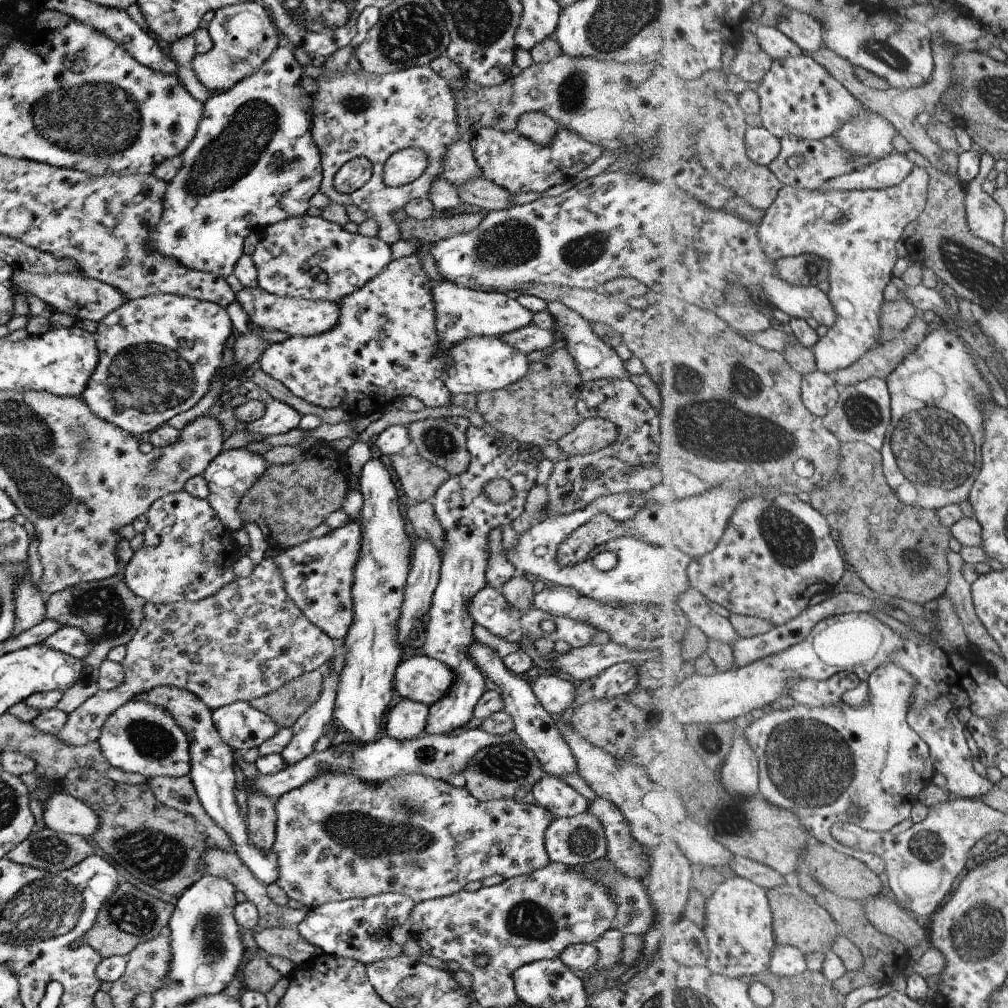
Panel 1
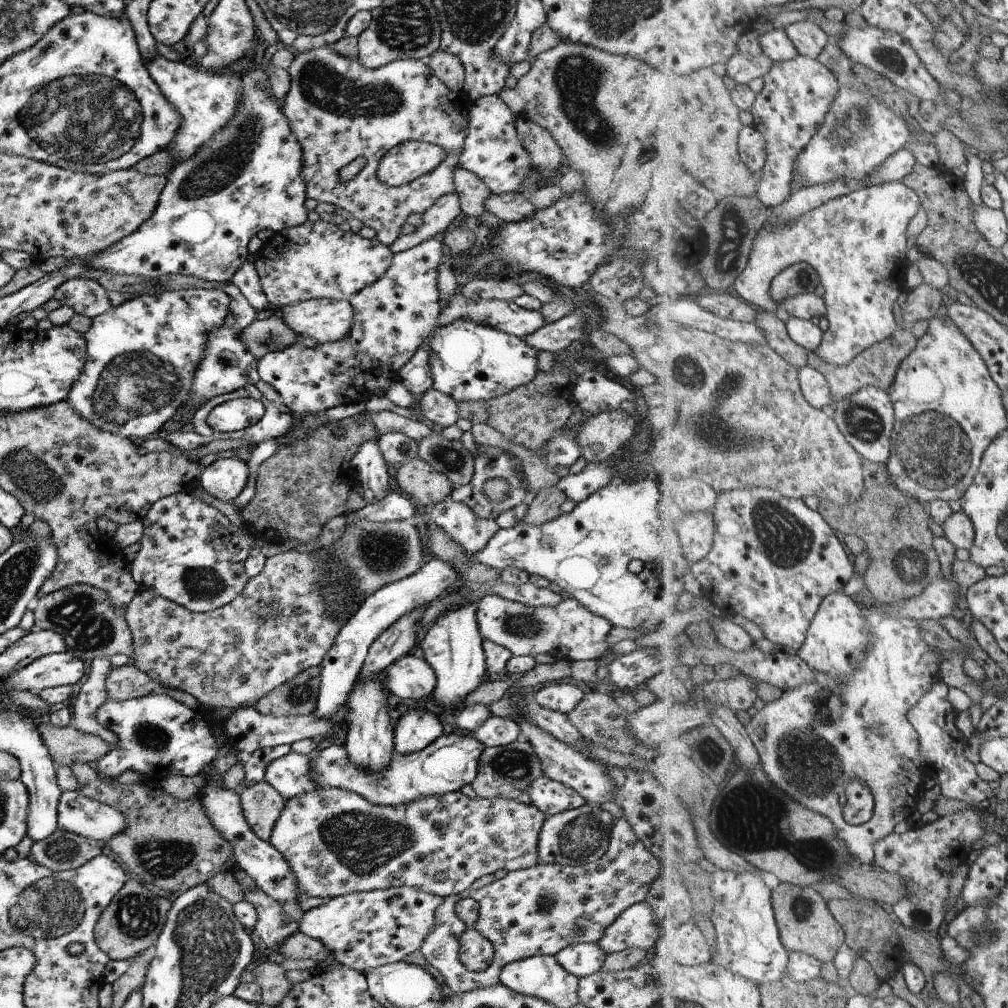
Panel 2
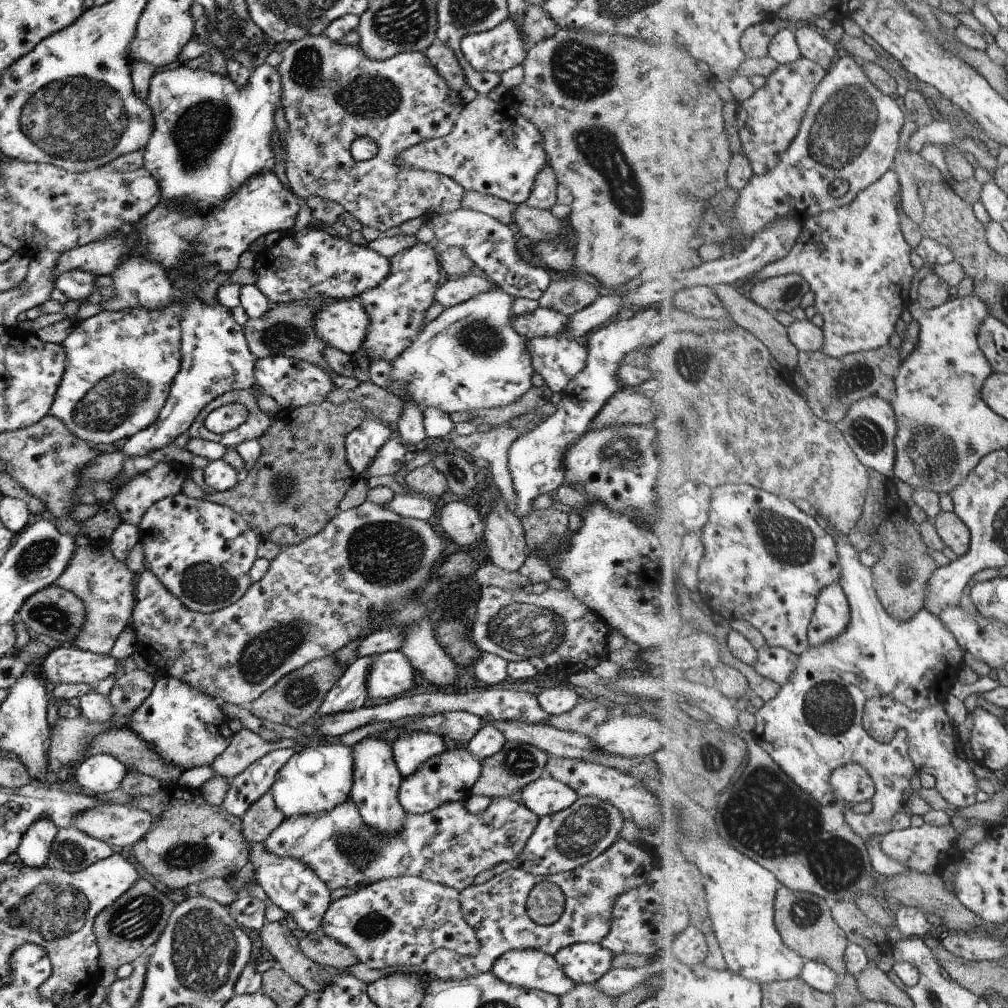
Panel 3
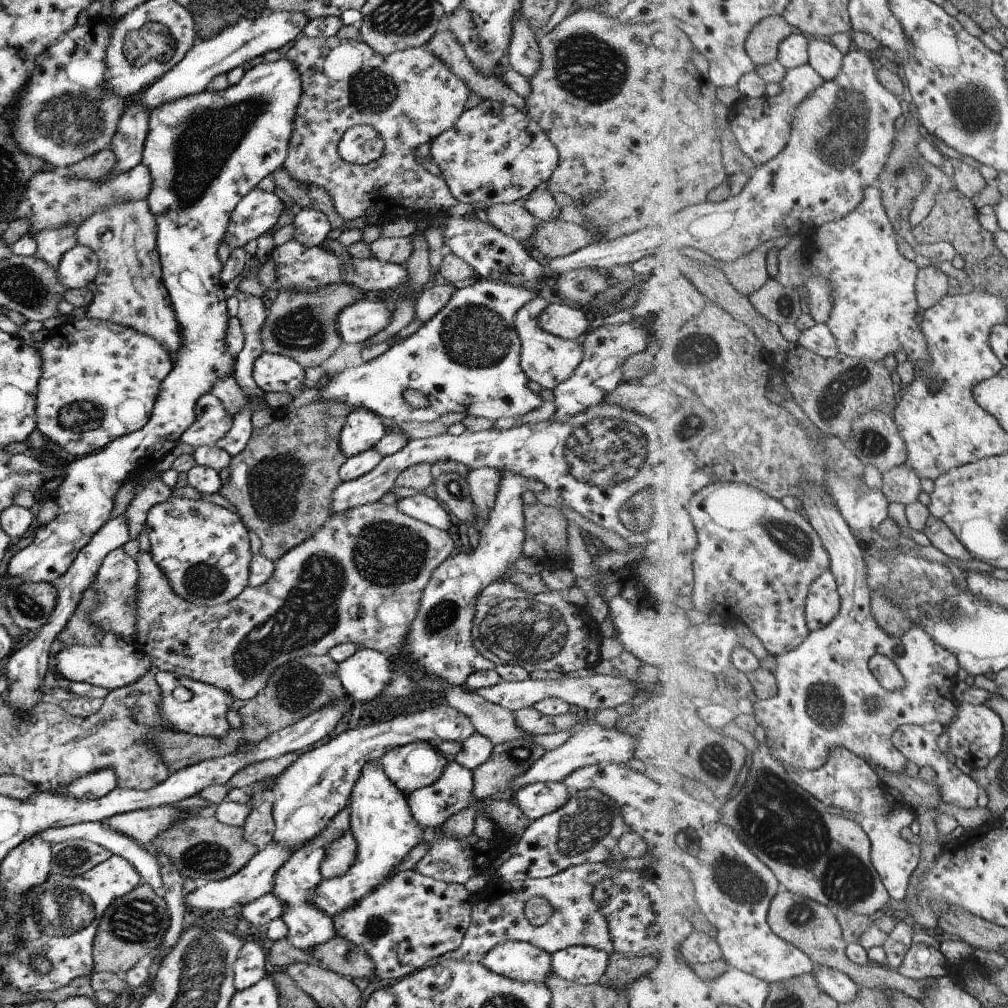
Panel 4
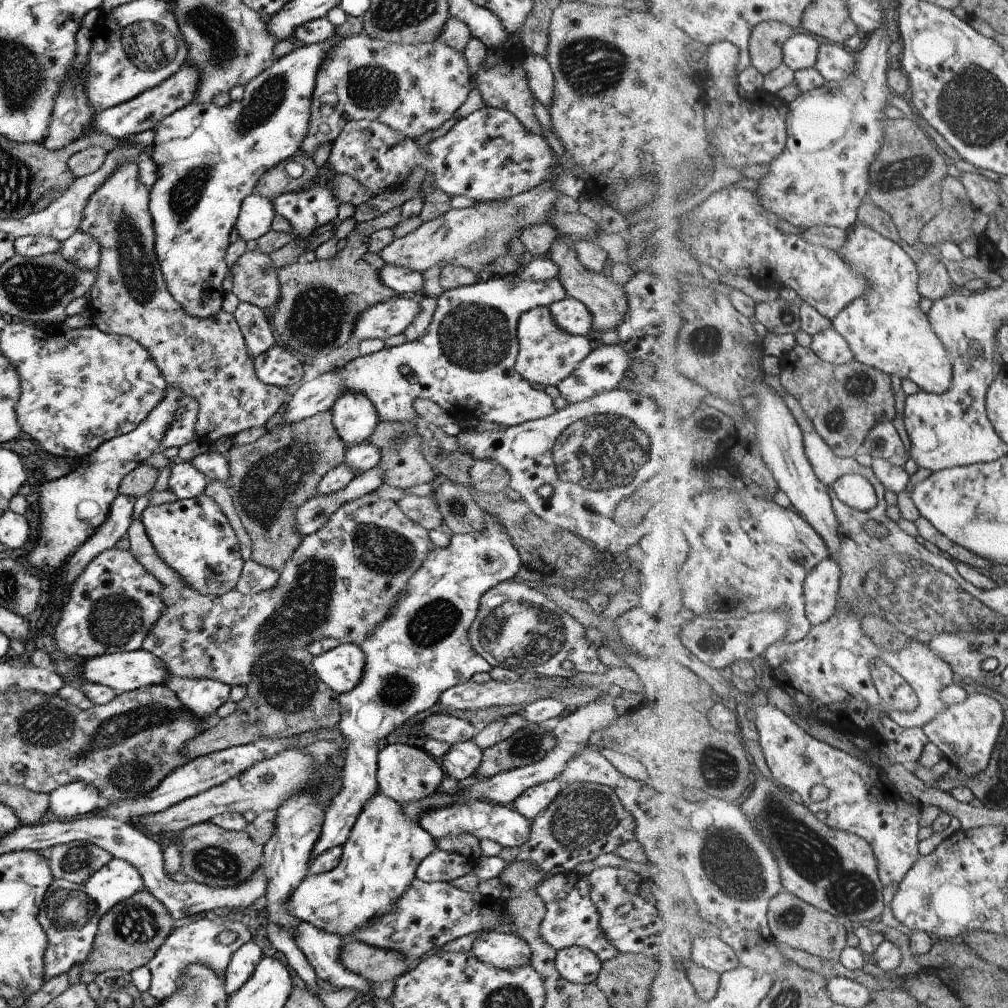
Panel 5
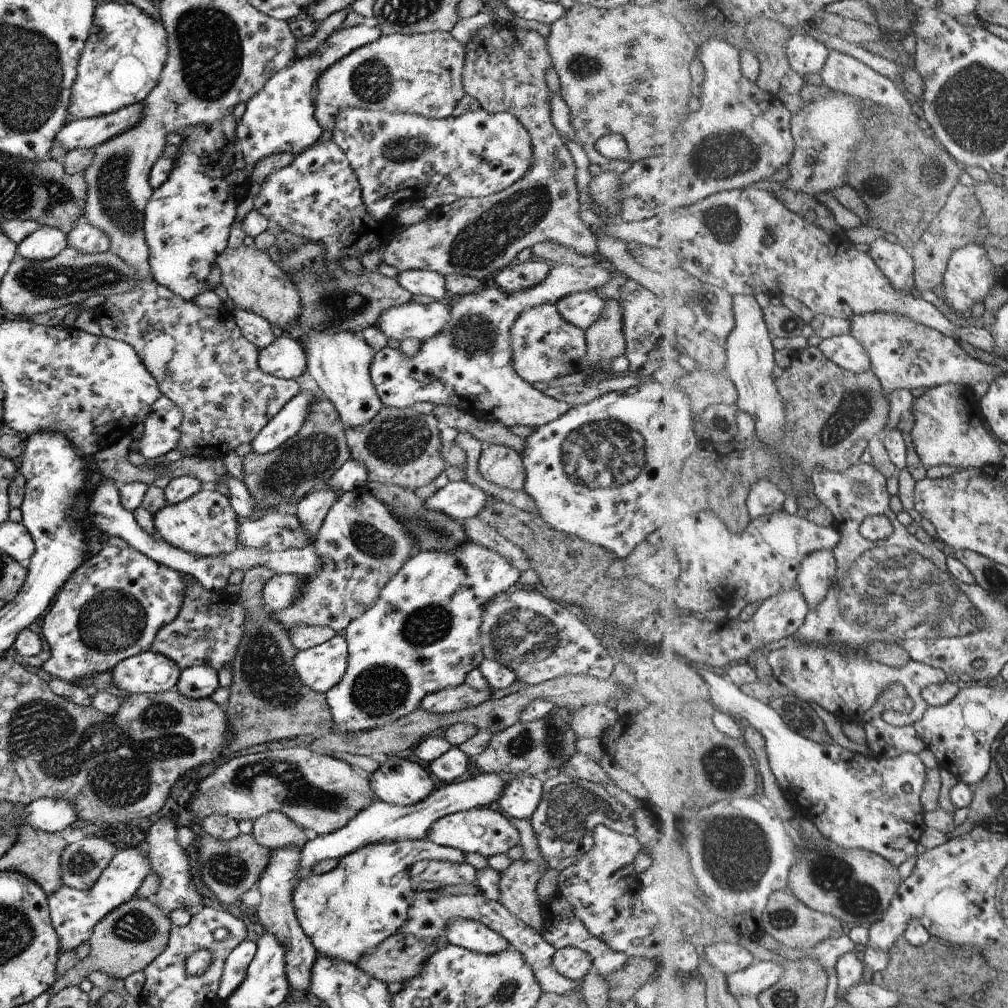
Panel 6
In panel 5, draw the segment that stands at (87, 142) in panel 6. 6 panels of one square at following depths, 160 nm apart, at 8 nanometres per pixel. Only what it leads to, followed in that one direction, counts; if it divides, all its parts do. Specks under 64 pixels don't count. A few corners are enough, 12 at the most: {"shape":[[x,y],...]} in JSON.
{"shape":[[181,65],[156,87],[95,113],[121,139],[152,130],[194,100],[200,74]]}

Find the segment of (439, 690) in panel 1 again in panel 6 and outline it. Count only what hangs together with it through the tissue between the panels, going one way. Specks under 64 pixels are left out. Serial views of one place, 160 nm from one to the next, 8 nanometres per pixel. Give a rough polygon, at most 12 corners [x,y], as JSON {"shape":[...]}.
{"shape":[[344,637],[298,651],[291,666],[305,688],[324,694],[347,666]]}

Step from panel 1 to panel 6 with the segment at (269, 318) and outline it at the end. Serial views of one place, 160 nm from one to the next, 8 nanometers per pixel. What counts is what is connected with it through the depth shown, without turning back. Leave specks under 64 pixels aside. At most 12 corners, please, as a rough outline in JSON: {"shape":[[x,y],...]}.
{"shape":[[449,304],[391,306],[377,318],[385,338],[420,343],[447,328]]}

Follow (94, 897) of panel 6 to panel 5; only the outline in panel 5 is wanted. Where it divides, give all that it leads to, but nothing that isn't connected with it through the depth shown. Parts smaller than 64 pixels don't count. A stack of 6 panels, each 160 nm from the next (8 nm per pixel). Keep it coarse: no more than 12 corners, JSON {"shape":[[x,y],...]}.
{"shape":[[111,857],[84,883],[52,879],[36,916],[42,979],[81,964],[101,916],[143,888]]}

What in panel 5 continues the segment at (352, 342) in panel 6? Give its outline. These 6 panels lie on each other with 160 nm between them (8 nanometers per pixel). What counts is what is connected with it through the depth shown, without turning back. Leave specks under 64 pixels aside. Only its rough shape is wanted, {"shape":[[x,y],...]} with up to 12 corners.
{"shape":[[344,391],[330,409],[346,447],[367,441],[381,421],[362,393]]}

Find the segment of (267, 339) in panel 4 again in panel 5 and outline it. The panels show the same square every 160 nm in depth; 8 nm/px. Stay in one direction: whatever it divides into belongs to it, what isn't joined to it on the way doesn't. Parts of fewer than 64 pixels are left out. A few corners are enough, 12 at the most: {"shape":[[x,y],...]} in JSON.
{"shape":[[348,234],[328,260],[276,271],[273,336],[305,362],[396,296]]}

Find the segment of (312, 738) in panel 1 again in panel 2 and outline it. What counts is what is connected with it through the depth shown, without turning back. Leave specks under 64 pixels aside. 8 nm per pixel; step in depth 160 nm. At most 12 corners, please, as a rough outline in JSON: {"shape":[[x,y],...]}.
{"shape":[[437,558],[367,595],[320,662],[315,718],[333,719],[367,649],[459,583]]}

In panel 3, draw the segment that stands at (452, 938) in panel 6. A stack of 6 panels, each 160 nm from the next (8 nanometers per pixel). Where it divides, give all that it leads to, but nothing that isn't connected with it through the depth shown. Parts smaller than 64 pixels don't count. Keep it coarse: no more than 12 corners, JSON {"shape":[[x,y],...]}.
{"shape":[[504,952],[489,969],[508,985],[558,998],[576,985],[551,955]]}

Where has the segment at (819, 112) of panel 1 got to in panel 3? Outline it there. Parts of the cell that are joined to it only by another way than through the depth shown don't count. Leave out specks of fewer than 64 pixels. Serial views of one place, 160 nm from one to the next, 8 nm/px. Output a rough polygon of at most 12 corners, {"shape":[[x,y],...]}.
{"shape":[[780,65],[737,109],[755,175],[770,173],[801,130],[828,70]]}

